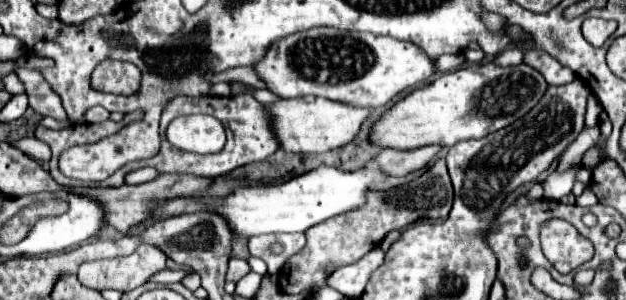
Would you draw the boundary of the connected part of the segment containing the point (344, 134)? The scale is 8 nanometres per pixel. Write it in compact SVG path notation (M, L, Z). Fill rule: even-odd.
M299 97L299 99L281 99L267 105L271 109L273 127L281 149L287 153L325 153L335 147L343 147L357 137L361 125L367 121L371 109L359 109L341 101L329 101L323 97Z

